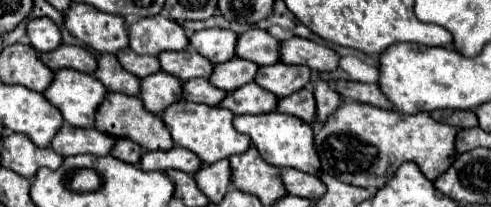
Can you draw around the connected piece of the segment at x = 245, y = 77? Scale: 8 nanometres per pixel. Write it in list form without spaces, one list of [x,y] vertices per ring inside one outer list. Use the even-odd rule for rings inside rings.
[[[234,57],[226,63],[216,65],[216,69],[210,77],[210,83],[216,85],[218,89],[224,89],[224,91],[236,91],[238,87],[252,83],[256,77],[256,71],[258,71],[256,63]]]

